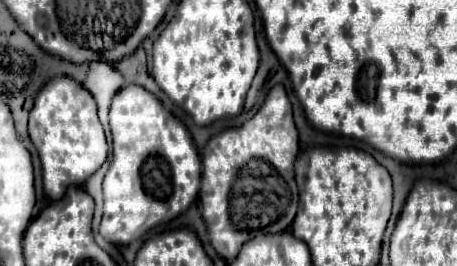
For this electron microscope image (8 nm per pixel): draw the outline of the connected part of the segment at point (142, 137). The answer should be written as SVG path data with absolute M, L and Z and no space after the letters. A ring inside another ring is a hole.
M127 85L125 89L121 89L121 93L117 93L117 97L113 97L109 111L109 125L113 133L113 161L103 181L103 217L101 217L99 233L115 245L129 245L143 231L163 221L171 221L195 201L201 181L201 159L187 127L171 111L167 111L163 103L157 101L157 97L153 97L153 93L141 89L141 85ZM153 155L163 157L163 163L159 163L155 171L153 165L147 163L147 183L143 183L141 167L145 159Z

